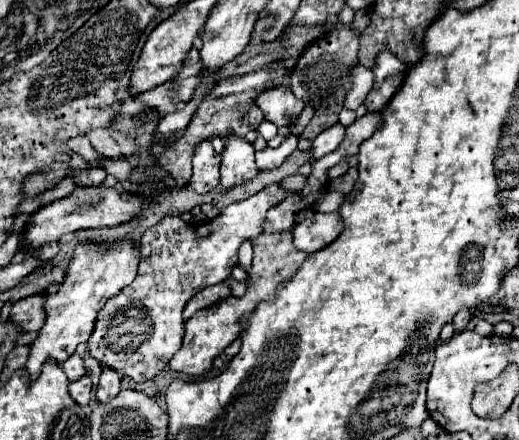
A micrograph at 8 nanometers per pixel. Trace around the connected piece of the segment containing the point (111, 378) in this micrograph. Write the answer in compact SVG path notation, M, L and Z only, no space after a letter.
M103 370L101 374L101 380L99 380L99 386L97 386L97 400L99 402L109 402L111 398L115 398L119 394L119 388L121 386L121 378L117 372L113 370Z

